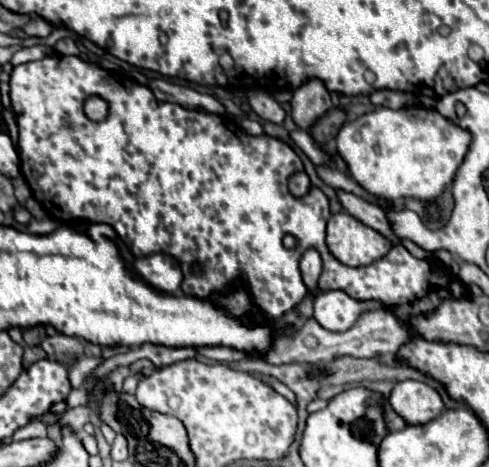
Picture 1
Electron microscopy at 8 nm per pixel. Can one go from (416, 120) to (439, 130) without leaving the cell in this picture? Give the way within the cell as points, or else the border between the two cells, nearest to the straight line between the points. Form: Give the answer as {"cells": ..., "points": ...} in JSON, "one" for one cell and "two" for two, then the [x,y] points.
{"cells":"one","points":[[427,130]]}

